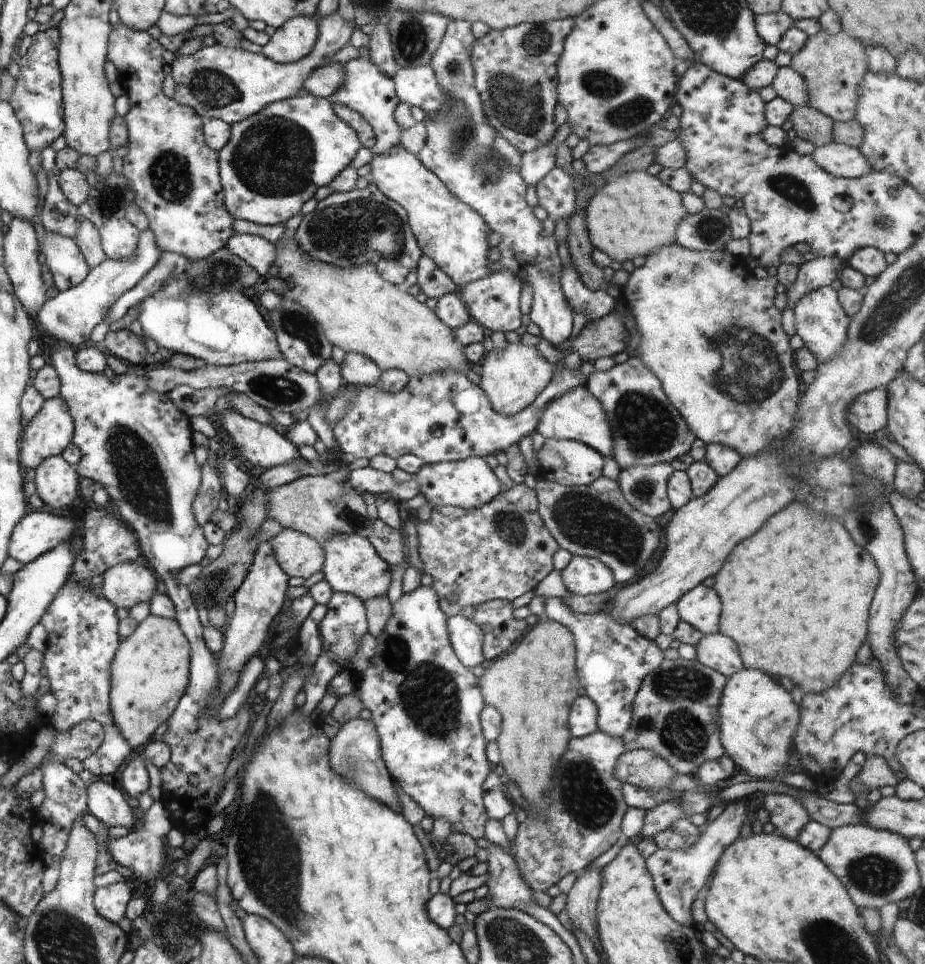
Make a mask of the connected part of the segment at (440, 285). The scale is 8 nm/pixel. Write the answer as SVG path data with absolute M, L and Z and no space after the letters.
M422 255L416 263L417 283L421 292L426 294L427 298L442 298L445 294L456 290L456 283L443 270L440 270L436 263Z

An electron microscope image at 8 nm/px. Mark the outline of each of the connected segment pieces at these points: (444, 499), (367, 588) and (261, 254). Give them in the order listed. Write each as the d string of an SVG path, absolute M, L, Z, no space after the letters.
M470 457L463 461L424 464L415 474L419 480L422 495L430 506L452 505L463 509L475 509L488 504L500 494L500 481L494 470L480 457Z
M359 534L336 535L322 546L325 552L322 572L333 592L353 594L364 603L376 597L386 596L392 578L390 566L380 558L367 538Z
M232 235L226 247L233 255L245 260L260 277L267 277L270 267L276 260L275 243L268 242L258 235Z

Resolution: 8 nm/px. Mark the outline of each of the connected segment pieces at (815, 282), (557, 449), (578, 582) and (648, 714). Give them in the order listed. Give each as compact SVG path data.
M817 257L799 266L794 284L787 290L787 308L792 310L798 300L813 290L828 286L838 278L844 267L838 257Z
M548 437L537 458L542 476L565 487L588 486L602 476L603 456L580 441Z
M574 555L560 574L569 592L579 595L602 594L616 584L612 571L594 557Z
M679 658L664 659L662 664L652 670L640 686L633 703L633 722L622 738L625 751L645 749L668 762L679 775L695 776L700 766L710 760L720 759L724 748L719 736L719 705L721 693L727 678L720 672L704 666L697 658L693 661Z

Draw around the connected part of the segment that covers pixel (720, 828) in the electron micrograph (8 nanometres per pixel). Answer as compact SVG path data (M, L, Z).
M744 799L730 801L725 805L724 812L716 820L703 826L704 830L696 845L686 851L658 849L645 860L664 909L676 923L683 926L693 925L695 902L703 894L702 889L710 881L720 856L739 838L740 830L747 821L749 807Z

